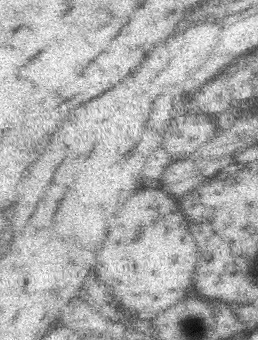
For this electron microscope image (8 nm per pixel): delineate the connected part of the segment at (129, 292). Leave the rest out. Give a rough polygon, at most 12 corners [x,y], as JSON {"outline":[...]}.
{"outline":[[171,193],[121,206],[93,268],[134,320],[193,294],[198,242]]}

